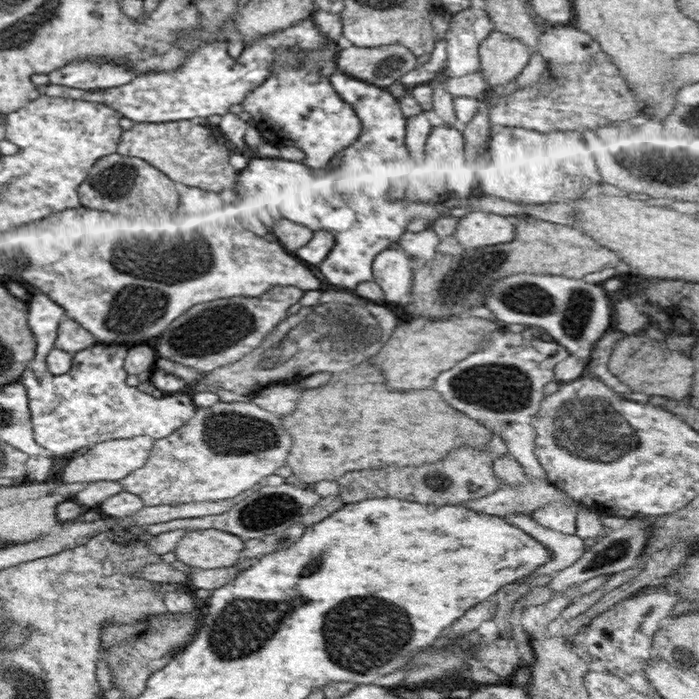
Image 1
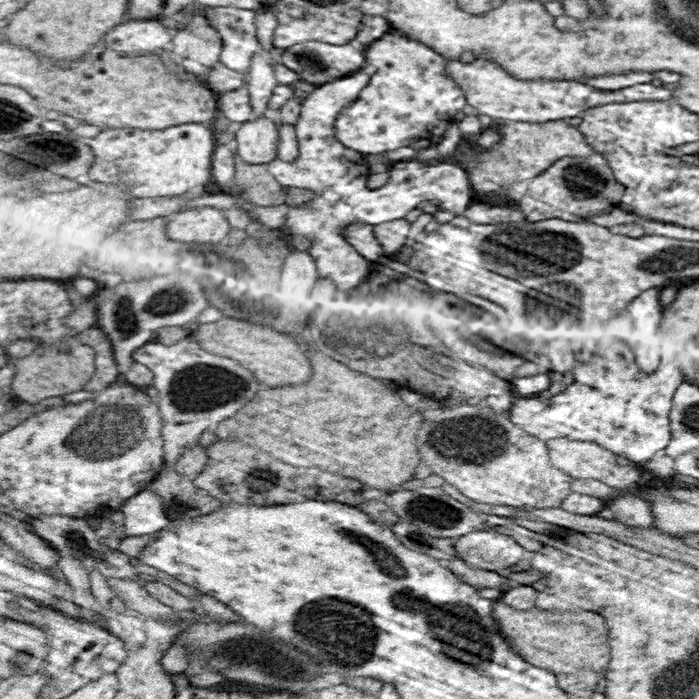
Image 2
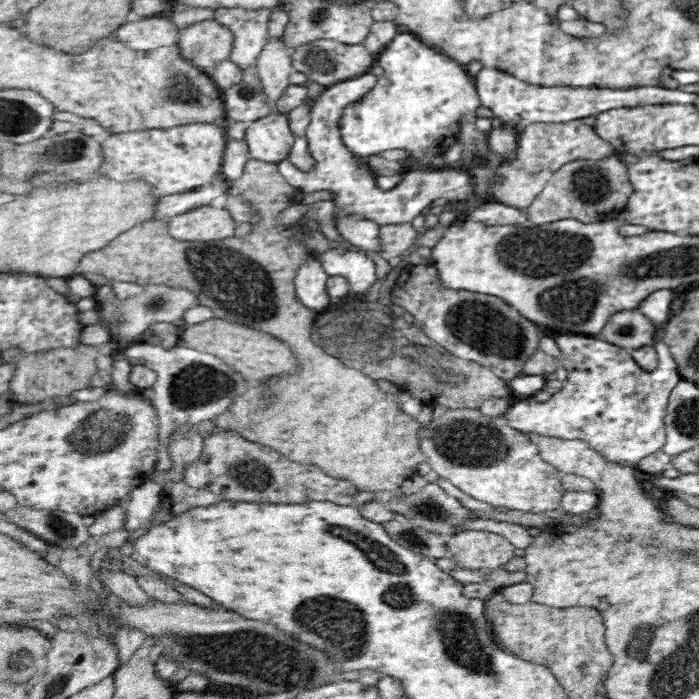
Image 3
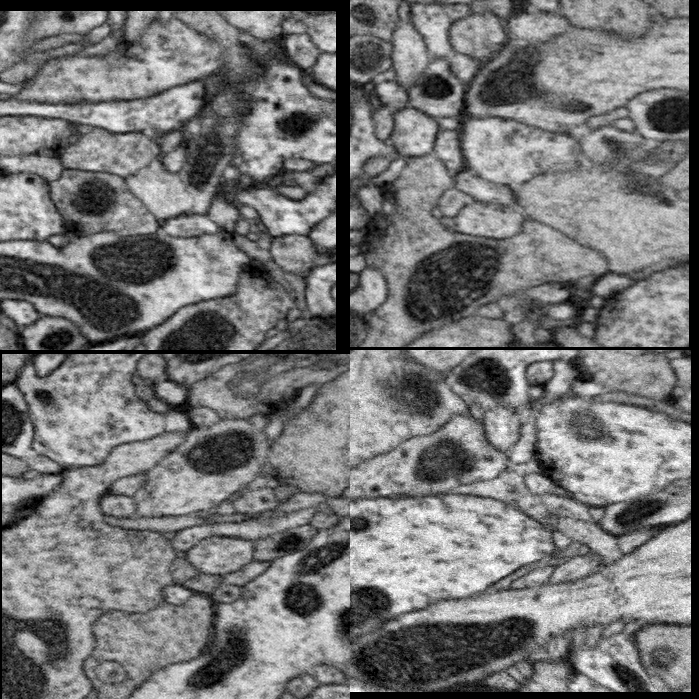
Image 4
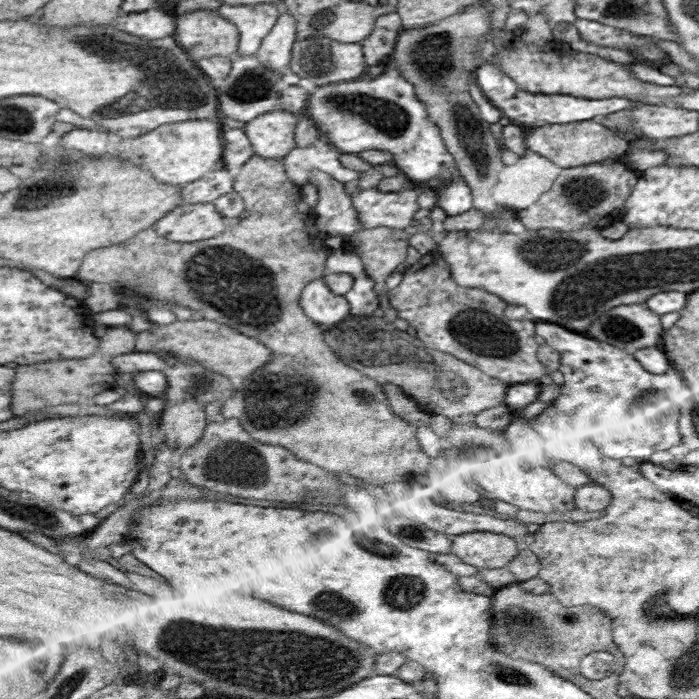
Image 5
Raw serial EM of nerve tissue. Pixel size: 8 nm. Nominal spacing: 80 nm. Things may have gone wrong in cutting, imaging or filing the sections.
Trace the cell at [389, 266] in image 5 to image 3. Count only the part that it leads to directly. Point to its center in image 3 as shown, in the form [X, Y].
[397, 239]

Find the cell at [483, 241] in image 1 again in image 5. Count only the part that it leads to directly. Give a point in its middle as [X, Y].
[195, 221]

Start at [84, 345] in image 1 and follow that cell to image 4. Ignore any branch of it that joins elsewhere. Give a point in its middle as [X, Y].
[52, 337]

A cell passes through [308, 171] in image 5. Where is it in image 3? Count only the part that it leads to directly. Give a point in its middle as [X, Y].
[356, 190]

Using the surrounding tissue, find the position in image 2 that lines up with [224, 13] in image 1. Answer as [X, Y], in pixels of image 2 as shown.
[473, 13]

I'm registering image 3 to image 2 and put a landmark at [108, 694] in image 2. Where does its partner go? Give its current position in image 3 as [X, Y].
[101, 693]

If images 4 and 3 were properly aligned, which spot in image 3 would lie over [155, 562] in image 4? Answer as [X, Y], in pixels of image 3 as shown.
[544, 558]

